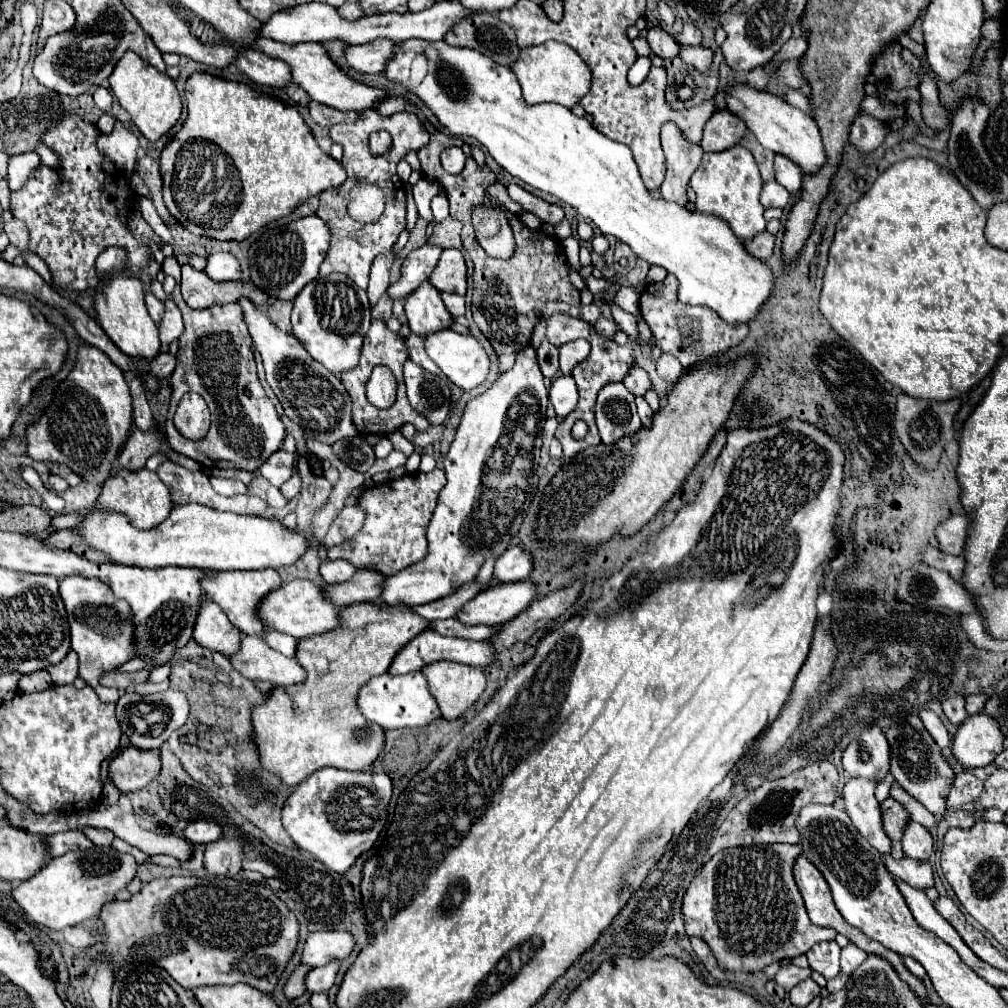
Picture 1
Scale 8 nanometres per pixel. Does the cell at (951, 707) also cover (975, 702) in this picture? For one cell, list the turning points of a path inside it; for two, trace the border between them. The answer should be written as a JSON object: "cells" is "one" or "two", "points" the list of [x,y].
{"cells":"two","points":[[965,696],[964,707],[967,711],[968,716]]}

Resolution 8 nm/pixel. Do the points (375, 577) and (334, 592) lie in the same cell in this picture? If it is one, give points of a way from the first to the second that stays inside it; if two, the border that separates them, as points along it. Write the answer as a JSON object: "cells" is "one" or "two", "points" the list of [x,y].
{"cells":"one","points":[[354,589]]}

